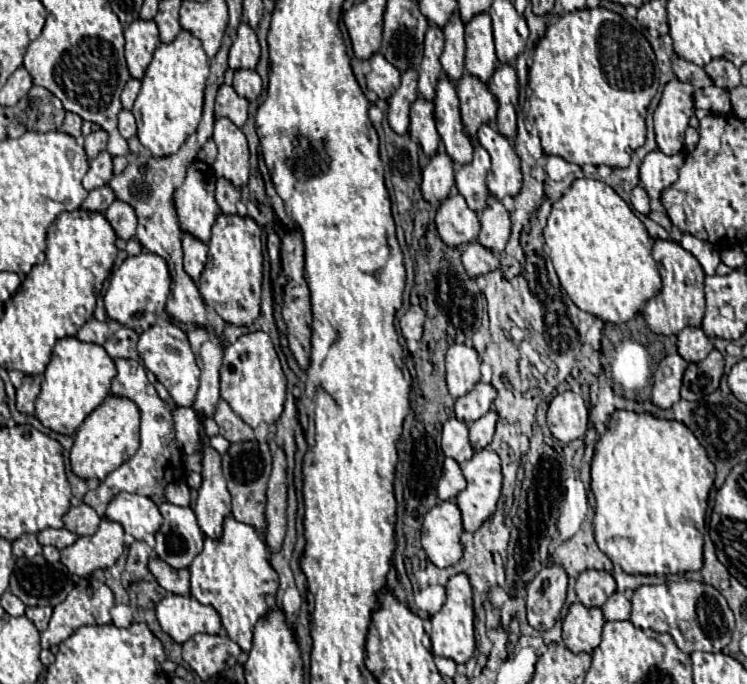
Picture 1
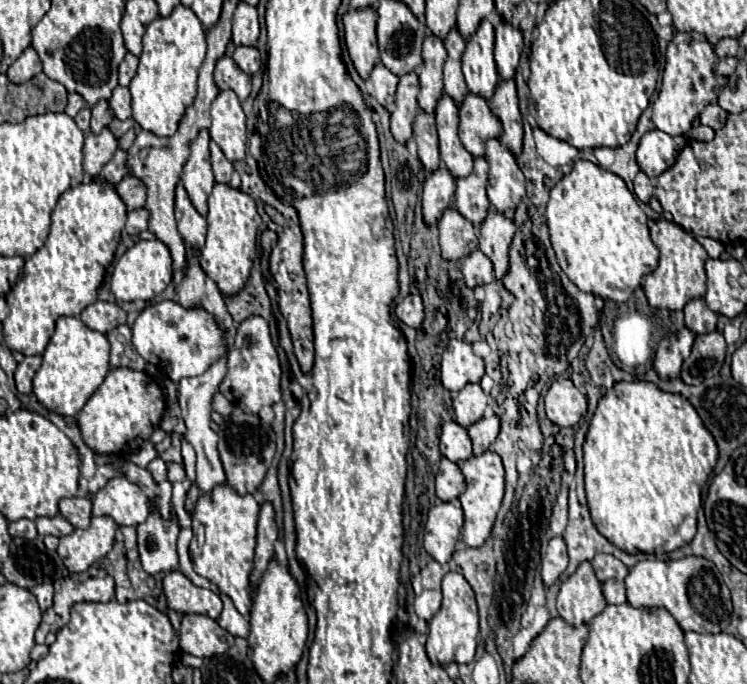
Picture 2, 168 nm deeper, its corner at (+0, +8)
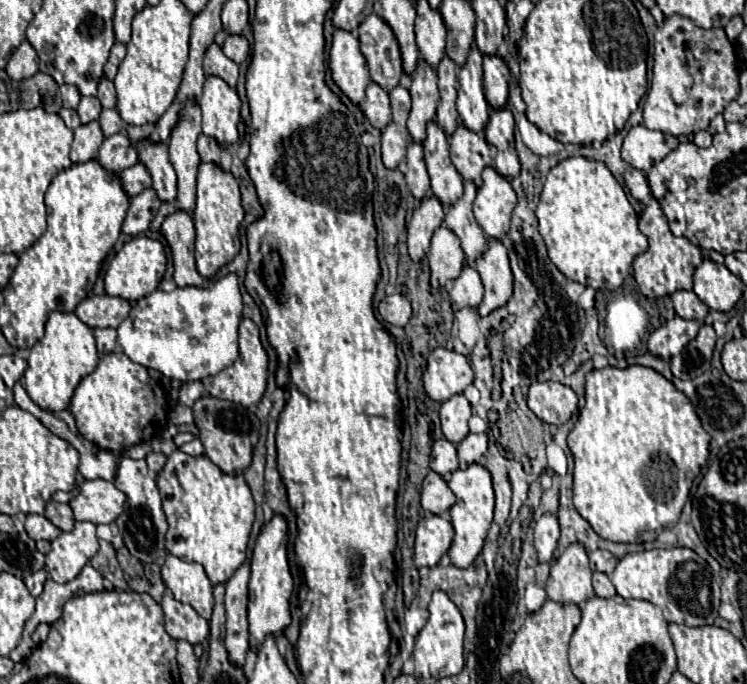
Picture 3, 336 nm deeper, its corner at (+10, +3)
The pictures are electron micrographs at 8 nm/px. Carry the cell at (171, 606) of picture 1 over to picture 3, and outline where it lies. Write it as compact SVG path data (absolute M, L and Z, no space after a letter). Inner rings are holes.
M168 555L166 563L162 565L162 579L178 601L190 603L200 617L210 619L214 607L212 583L208 581L208 575L200 563L188 563Z

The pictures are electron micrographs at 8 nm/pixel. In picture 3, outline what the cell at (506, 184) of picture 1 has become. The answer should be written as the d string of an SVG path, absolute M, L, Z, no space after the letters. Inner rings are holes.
M492 167L484 169L484 183L474 201L474 217L488 239L502 239L510 229L510 217L516 207L516 193L510 183Z

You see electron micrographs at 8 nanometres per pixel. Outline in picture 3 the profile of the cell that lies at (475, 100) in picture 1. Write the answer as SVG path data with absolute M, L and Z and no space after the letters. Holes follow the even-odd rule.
M462 125L450 135L450 159L462 179L472 181L476 187L480 187L482 171L494 165L494 157L496 149L488 145L482 135L472 133Z

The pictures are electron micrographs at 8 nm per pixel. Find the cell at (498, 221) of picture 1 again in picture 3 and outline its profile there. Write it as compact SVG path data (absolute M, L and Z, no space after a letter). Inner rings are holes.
M490 239L486 253L476 259L476 271L480 273L484 285L484 299L478 307L478 313L486 317L492 313L492 309L500 309L500 305L506 305L512 297L514 277L506 247L500 241Z

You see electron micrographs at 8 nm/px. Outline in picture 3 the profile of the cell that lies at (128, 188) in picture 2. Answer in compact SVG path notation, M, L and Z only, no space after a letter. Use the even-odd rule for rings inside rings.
M136 163L136 165L128 167L128 169L124 169L124 173L120 173L120 179L122 179L124 191L130 197L142 193L144 189L148 189L152 185L152 177L150 177L144 163Z

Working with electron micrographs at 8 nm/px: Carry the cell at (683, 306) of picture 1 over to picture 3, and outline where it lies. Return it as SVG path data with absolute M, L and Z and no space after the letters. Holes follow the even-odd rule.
M652 197L652 201L644 207L640 215L640 231L648 237L648 249L634 259L634 279L642 291L642 295L650 299L658 299L664 295L670 295L678 289L692 289L692 273L694 269L704 261L702 249L692 245L686 237L676 237L672 235L668 227L668 219L664 217L660 203Z

